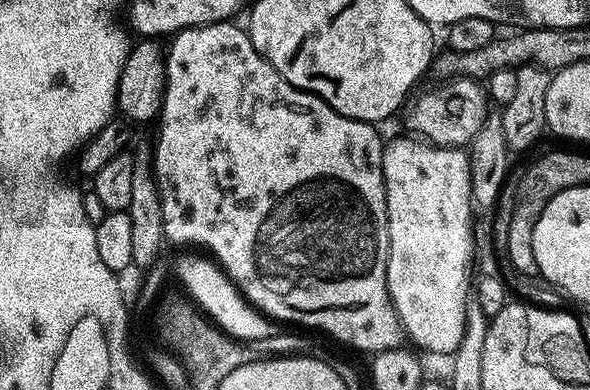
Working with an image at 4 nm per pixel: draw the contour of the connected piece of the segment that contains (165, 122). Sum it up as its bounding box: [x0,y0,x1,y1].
[152,22,404,352]

